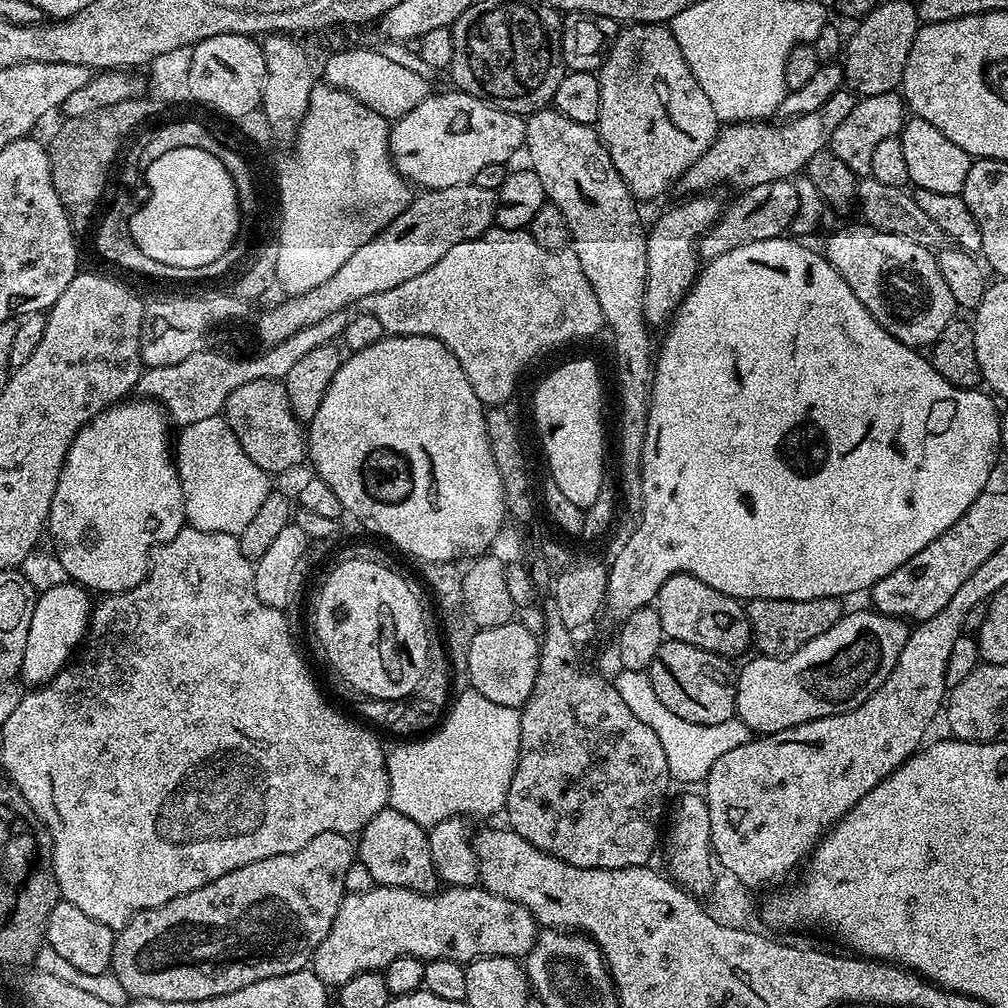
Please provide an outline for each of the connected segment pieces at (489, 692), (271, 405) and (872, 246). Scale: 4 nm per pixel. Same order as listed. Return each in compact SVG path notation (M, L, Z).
M513 622L502 626L481 628L470 642L468 659L468 683L471 691L498 702L498 706L523 708L534 690L534 678L538 678L540 665L540 642L537 633L532 633L524 624Z
M255 380L246 382L246 386L238 386L238 390L234 390L234 394L230 394L230 398L226 398L222 415L230 426L230 430L234 430L234 438L238 438L242 450L246 450L250 462L254 462L254 466L258 466L264 472L269 474L288 472L291 468L298 467L300 463L305 463L306 428L292 412L288 395L281 381Z
M863 222L855 223L838 229L829 238L826 258L830 266L846 278L845 286L854 290L858 302L891 336L917 350L923 349L923 344L930 346L958 312L935 255L918 246L918 242L910 242L910 238L877 232Z

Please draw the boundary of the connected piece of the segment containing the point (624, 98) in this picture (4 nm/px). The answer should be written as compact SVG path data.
M628 24L621 27L616 33L616 39L608 45L608 57L604 59L604 64L599 68L598 75L602 90L602 110L598 114L598 122L595 127L598 129L600 140L604 143L611 161L614 162L615 169L618 170L618 174L621 175L635 199L640 202L652 200L655 196L662 195L675 180L677 183L683 177L685 170L694 166L694 162L698 162L698 158L702 158L705 150L712 145L718 131L714 106L710 106L710 98L706 98L702 86L698 86L698 78L694 78L694 74L690 74L690 66L686 66L686 58L682 58L682 50L678 50L678 42L674 42L671 27L662 24Z

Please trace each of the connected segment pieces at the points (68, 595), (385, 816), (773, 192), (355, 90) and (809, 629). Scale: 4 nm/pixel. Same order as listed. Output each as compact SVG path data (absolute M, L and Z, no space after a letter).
M75 582L59 584L37 595L34 614L30 614L30 634L26 634L26 650L22 654L22 666L19 671L22 680L24 676L25 685L47 684L73 659L87 633L93 603L93 597Z
M390 806L374 814L374 818L370 818L370 822L366 822L364 829L358 833L358 863L370 870L379 887L405 888L429 894L437 891L438 881L430 858L427 831Z
M791 179L762 182L753 188L743 189L737 196L740 197L721 211L708 233L700 238L698 255L701 261L730 254L730 250L738 250L738 246L746 246L750 242L766 242L766 238L785 235L798 210L798 192Z
M344 48L336 52L324 64L325 85L333 85L338 90L348 92L358 102L366 105L370 110L376 111L389 122L401 120L418 102L429 95L429 81L425 77L411 73L398 62L390 62L383 51L372 48Z
M835 596L826 598L806 598L805 600L783 600L782 598L762 598L749 600L746 604L748 621L752 627L752 644L761 656L789 656L794 654L810 638L826 634L834 622L844 615L846 608Z

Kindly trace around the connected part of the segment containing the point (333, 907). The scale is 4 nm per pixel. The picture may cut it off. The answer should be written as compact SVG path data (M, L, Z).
M327 832L326 834L318 834L318 838L310 838L310 842L306 842L306 846L302 846L302 850L298 850L294 854L278 854L270 858L262 858L258 862L250 862L246 866L238 866L238 870L230 870L230 874L222 874L222 878L214 878L214 882L210 882L198 890L190 890L190 894L170 898L170 902L166 902L162 906L154 906L134 913L128 919L128 923L116 932L110 971L112 975L118 978L118 982L122 982L122 986L127 990L129 997L152 998L161 1002L194 1002L198 999L231 994L244 986L261 982L262 979L275 978L278 975L292 974L295 971L307 969L312 956L318 950L318 946L322 946L322 938L326 938L326 934L330 934L330 926L334 926L338 906L344 901L346 895L344 890L346 870L350 870L353 862L353 841L342 834Z

